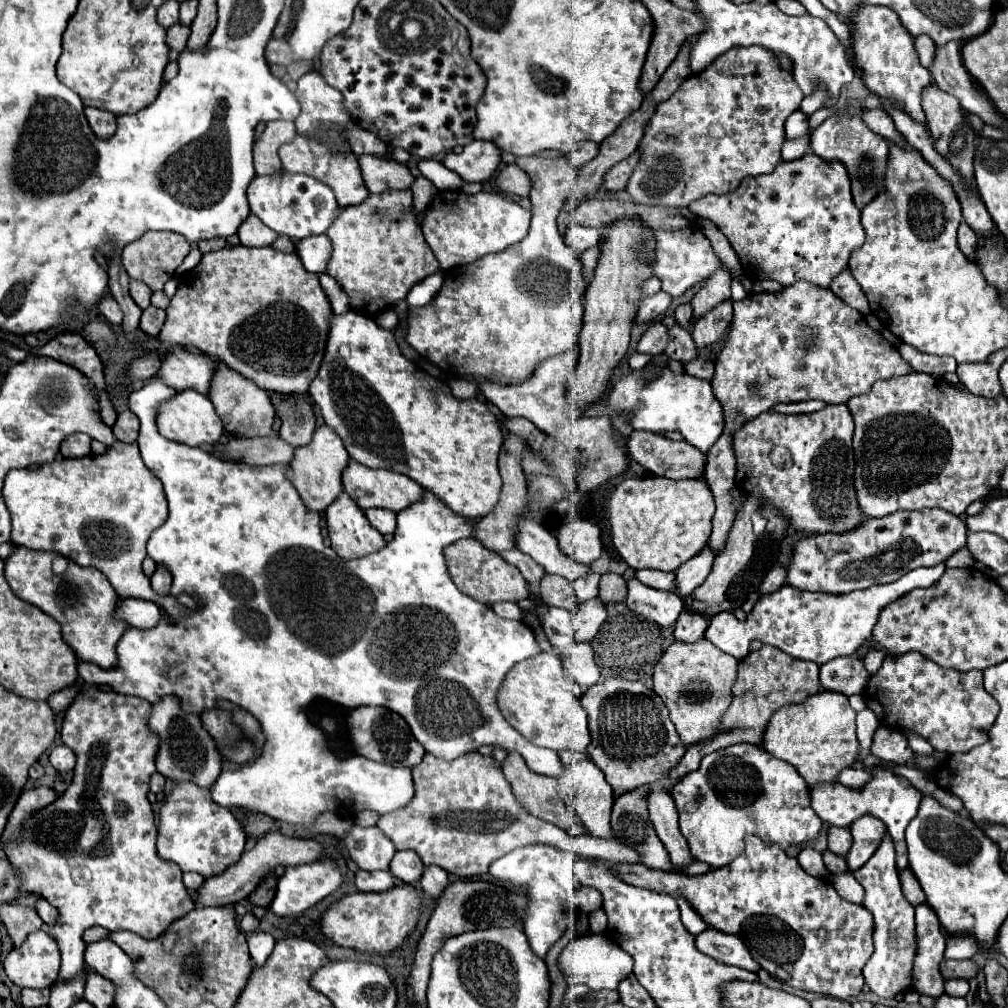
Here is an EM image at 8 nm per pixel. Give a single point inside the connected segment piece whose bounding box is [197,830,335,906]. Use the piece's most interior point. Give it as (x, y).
(275, 848)

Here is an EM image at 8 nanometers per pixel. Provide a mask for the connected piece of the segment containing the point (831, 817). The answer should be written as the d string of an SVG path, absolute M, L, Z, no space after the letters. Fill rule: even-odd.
M871 766L869 772L871 772L871 780L863 788L849 788L839 782L821 782L815 786L809 786L811 808L817 812L817 816L821 820L829 822L831 826L841 826L841 828L851 826L857 818L861 818L865 814L873 814L889 828L889 836L893 838L895 852L897 852L897 868L905 870L909 866L905 829L907 824L917 816L923 794L907 778L897 776L891 768Z

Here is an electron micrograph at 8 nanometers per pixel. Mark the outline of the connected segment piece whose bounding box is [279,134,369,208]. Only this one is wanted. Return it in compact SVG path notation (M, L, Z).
M297 134L293 138L293 142L283 144L279 148L279 158L281 158L283 168L287 172L309 174L313 178L321 178L321 182L331 186L341 208L359 204L359 202L363 202L369 196L369 190L367 190L367 186L363 182L363 176L361 176L361 168L359 168L357 156L353 152L337 152L329 144L325 144L325 142L321 142L321 140L313 138L313 136L307 138L303 134Z

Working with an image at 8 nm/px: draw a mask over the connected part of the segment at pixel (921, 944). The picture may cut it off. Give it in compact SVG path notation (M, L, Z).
M919 904L915 908L917 918L917 954L913 964L913 988L905 993L904 1000L914 1003L919 1000L919 994L927 994L939 998L945 988L945 980L939 972L939 964L945 952L945 932L937 926L937 916L929 906Z

